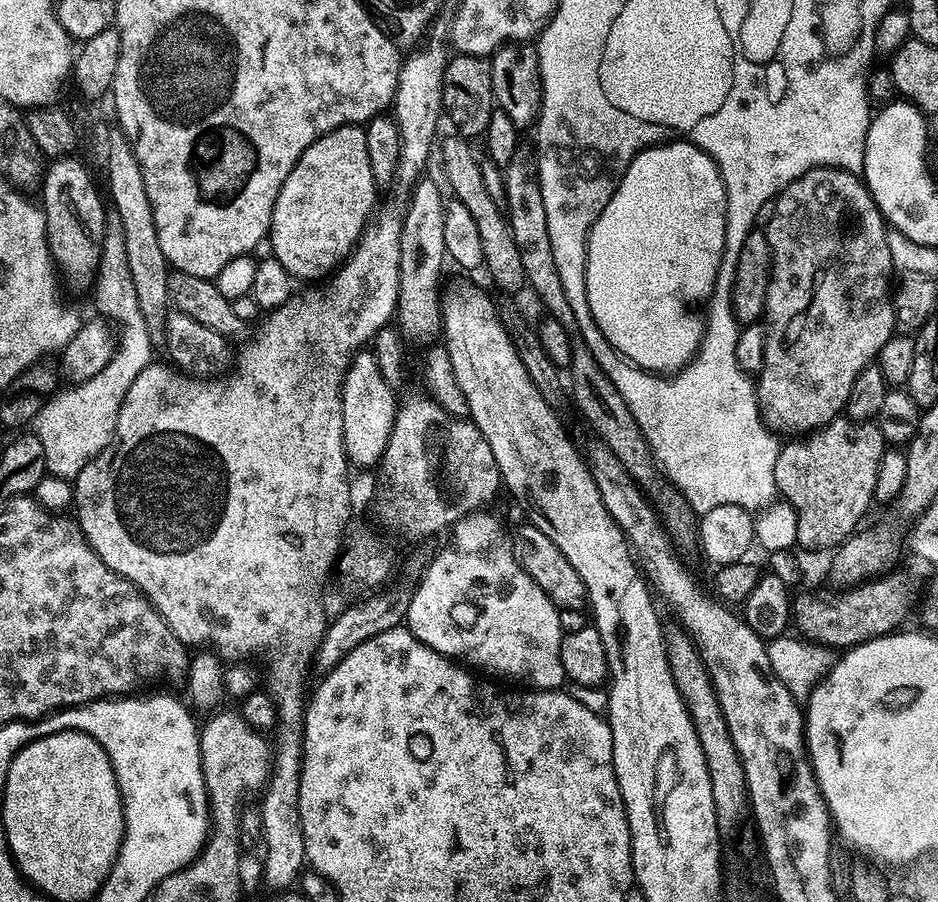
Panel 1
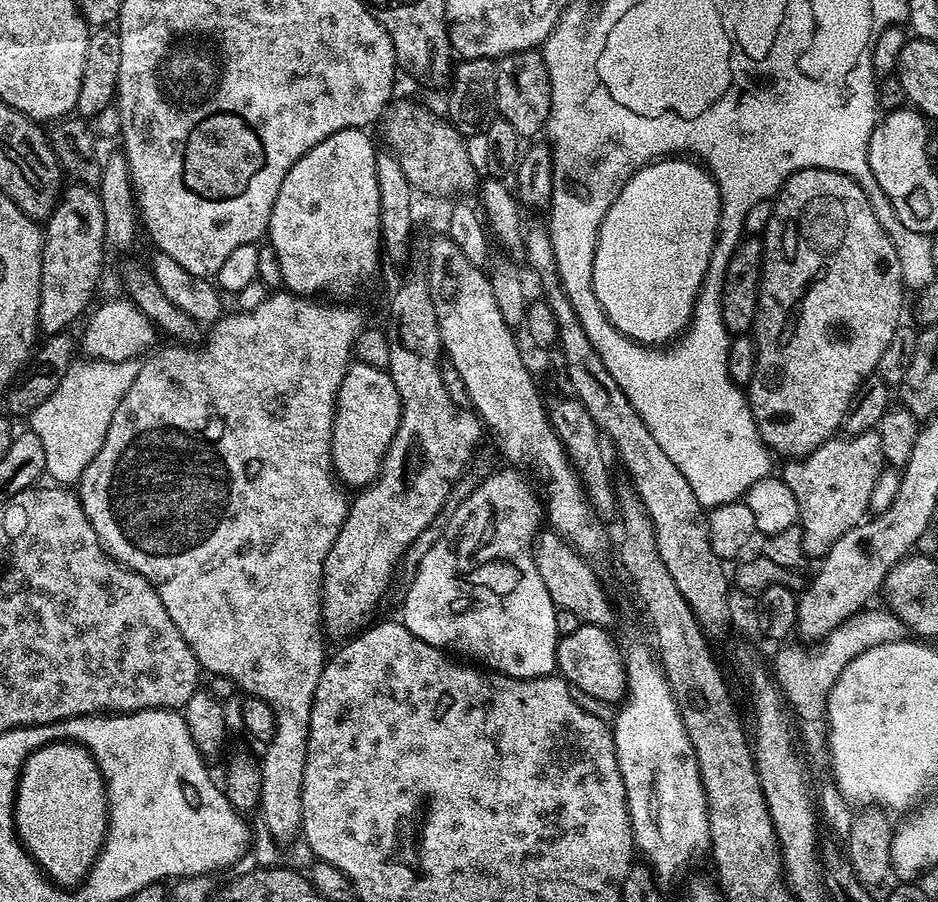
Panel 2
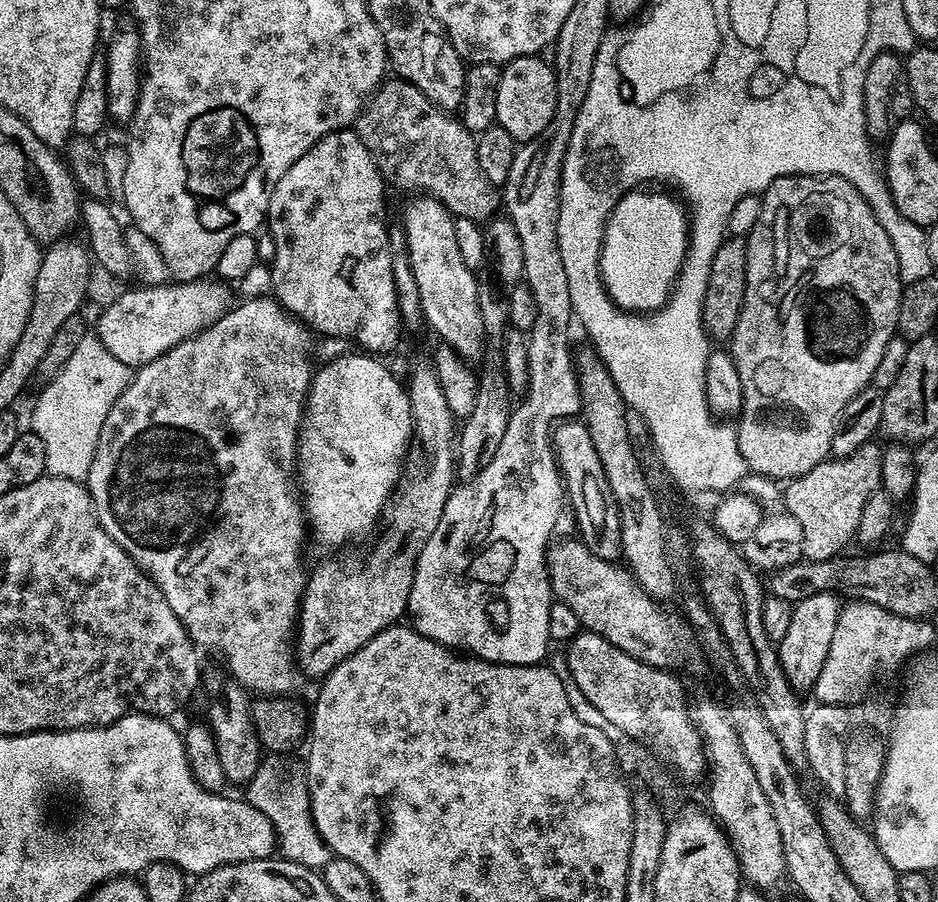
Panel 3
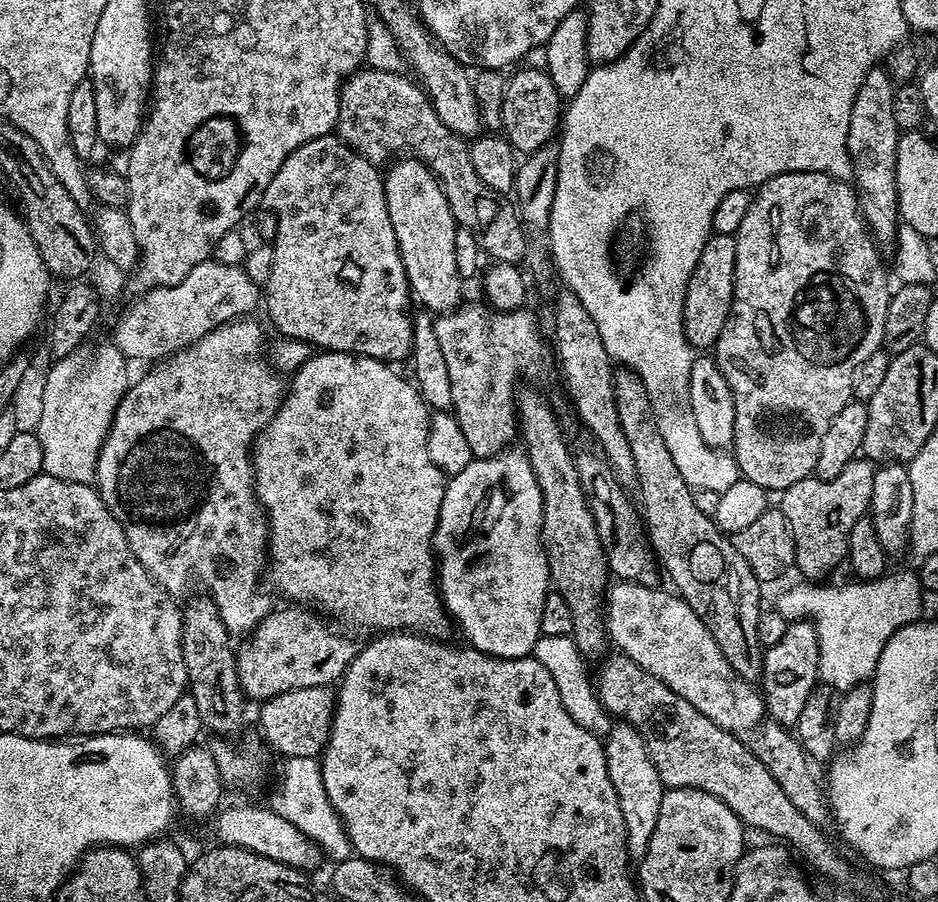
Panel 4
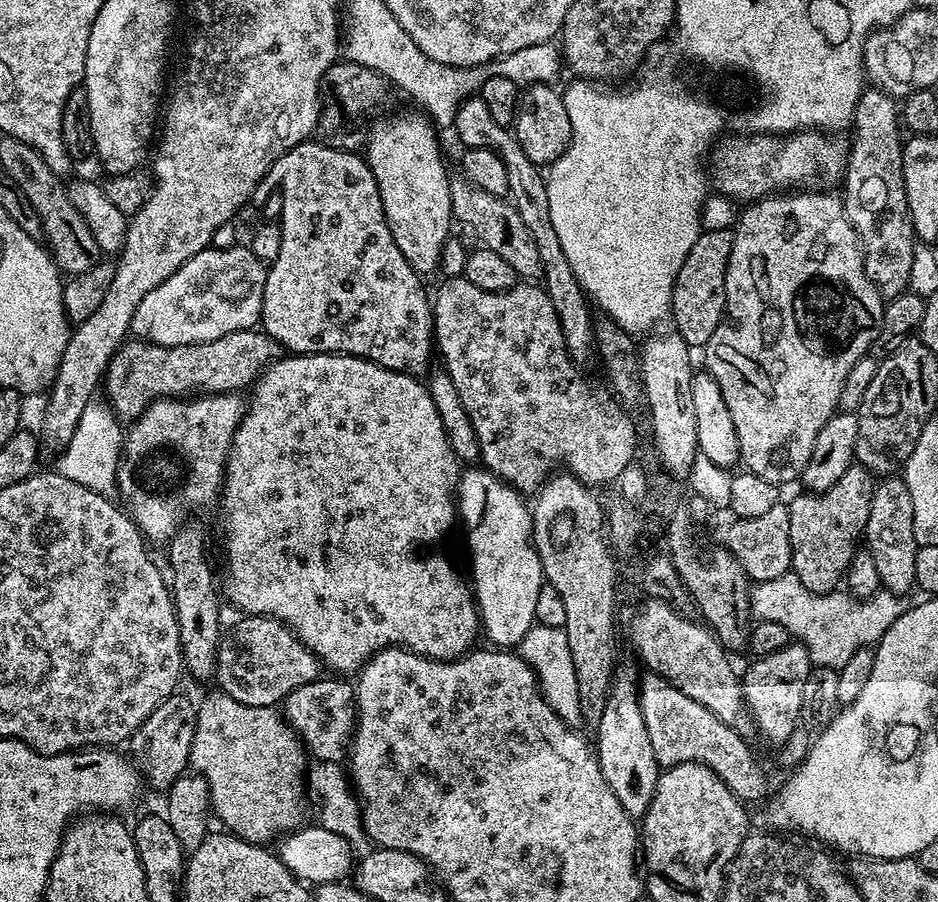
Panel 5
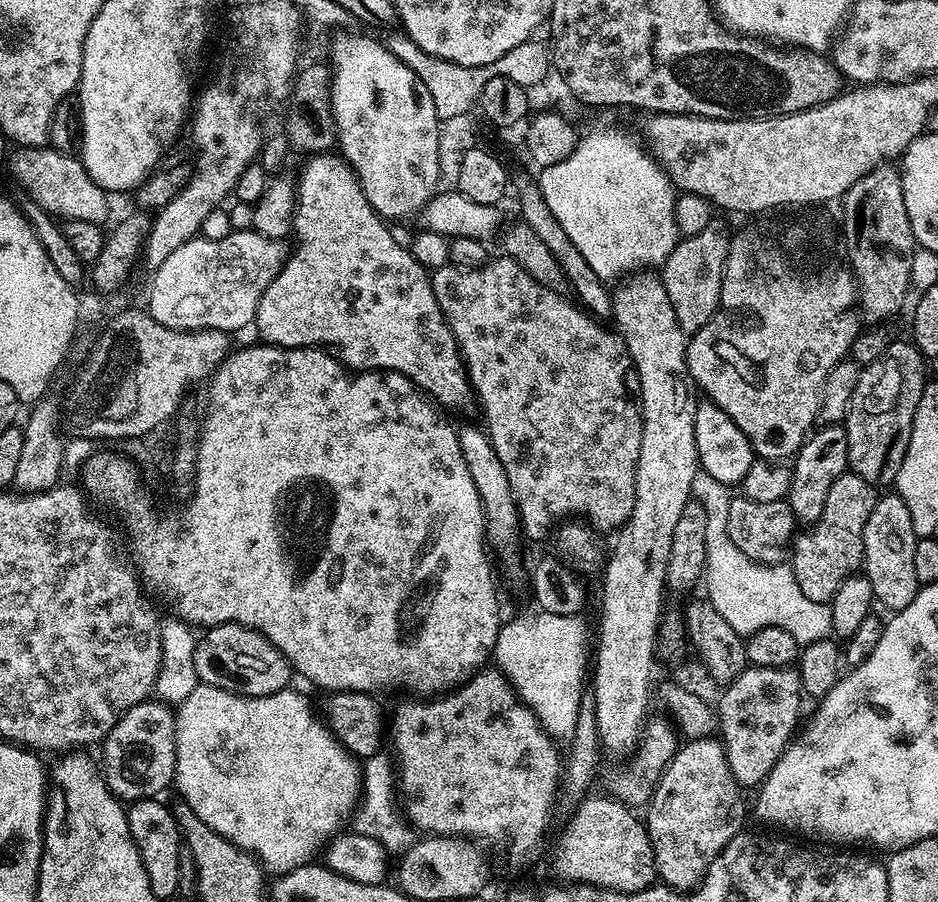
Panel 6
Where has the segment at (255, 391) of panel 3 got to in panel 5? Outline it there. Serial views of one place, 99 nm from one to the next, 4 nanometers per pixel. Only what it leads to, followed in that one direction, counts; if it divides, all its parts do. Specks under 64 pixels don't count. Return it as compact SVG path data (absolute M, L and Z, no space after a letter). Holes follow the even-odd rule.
M200 394L195 398L197 400L188 400L192 398L163 398L154 399L147 409L136 420L132 421L127 429L126 435L123 437L123 448L120 449L119 464L117 466L116 487L118 489L119 499L122 501L123 507L126 509L136 527L144 533L149 541L156 538L171 538L178 527L185 523L187 512L196 512L199 508L204 508L207 504L217 503L218 497L222 492L224 482L224 465L228 463L228 452L232 449L232 439L236 433L236 428L240 424L240 420L244 417L246 411L245 401L240 401L239 395L236 394Z

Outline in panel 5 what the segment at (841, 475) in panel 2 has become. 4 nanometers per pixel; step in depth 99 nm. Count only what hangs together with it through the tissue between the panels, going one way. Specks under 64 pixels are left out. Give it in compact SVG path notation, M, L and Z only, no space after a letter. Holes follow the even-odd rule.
M853 463L852 467L830 486L830 490L819 494L803 494L796 496L787 505L790 520L790 543L792 543L791 571L800 579L802 586L811 592L834 592L841 587L845 579L848 567L852 561L852 555L858 550L856 543L861 543L864 535L864 527L870 518L870 502L874 477L867 472L861 464Z

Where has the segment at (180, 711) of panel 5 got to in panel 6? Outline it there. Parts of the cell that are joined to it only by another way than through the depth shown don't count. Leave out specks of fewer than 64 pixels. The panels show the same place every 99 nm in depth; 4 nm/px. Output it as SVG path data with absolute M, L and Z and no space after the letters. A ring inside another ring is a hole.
M156 698L130 706L126 714L102 741L102 771L108 788L121 801L150 800L159 797L176 779L176 714Z

